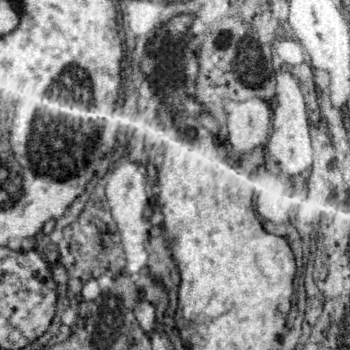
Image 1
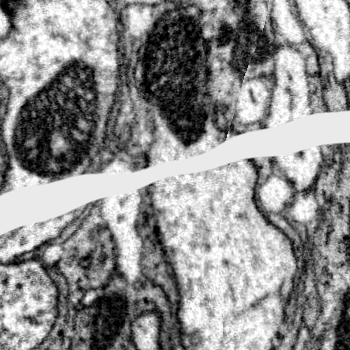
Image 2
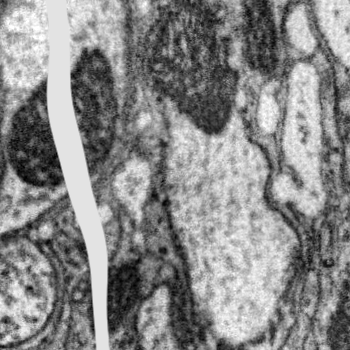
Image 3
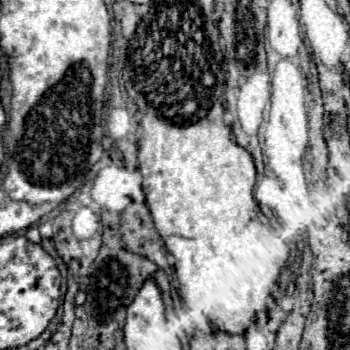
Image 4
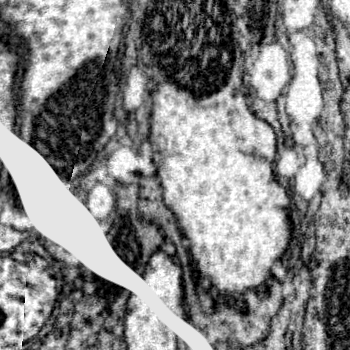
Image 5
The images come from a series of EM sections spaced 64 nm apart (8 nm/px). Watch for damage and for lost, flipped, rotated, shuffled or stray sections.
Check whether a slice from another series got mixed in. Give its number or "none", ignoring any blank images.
none

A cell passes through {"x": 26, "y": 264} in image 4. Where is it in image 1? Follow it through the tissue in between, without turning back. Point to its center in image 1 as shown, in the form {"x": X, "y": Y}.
{"x": 12, "y": 297}

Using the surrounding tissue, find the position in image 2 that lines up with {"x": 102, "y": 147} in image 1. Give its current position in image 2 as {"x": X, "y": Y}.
{"x": 94, "y": 143}

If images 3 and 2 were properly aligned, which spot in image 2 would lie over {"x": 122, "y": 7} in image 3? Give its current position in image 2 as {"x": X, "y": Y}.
{"x": 111, "y": 14}

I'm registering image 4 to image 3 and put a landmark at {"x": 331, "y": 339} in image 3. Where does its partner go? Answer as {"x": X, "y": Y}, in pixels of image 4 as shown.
{"x": 330, "y": 336}

